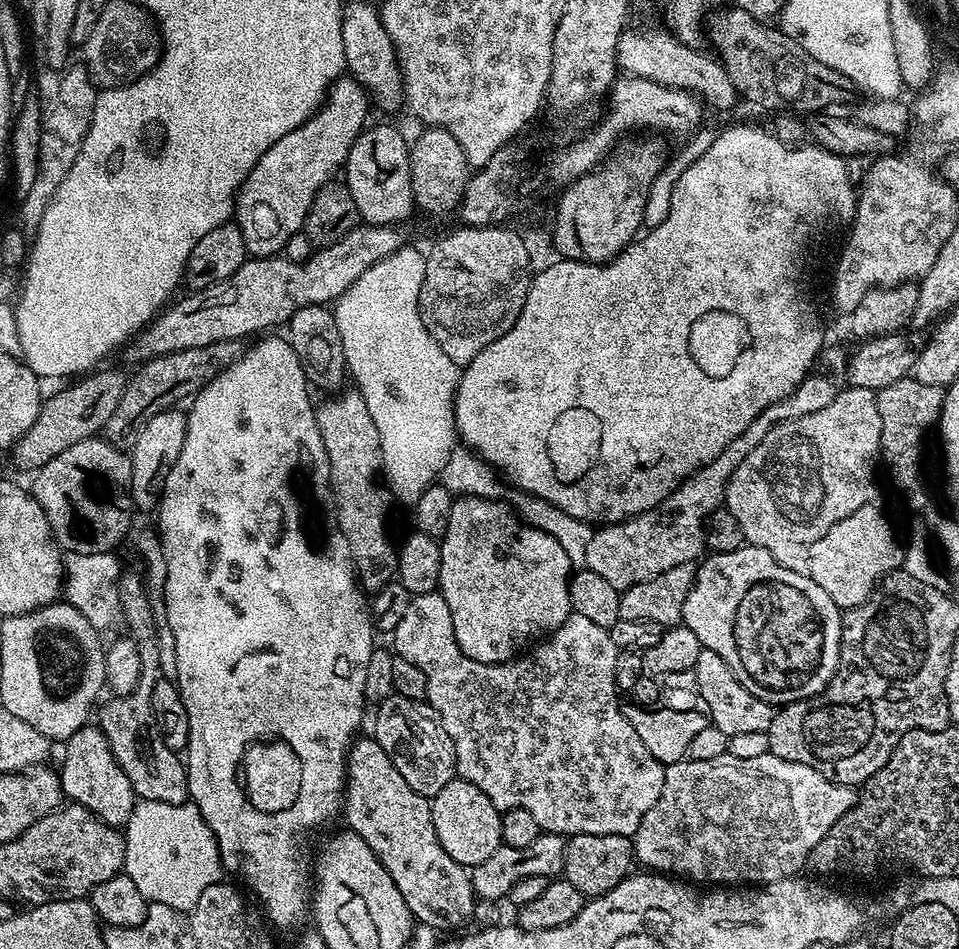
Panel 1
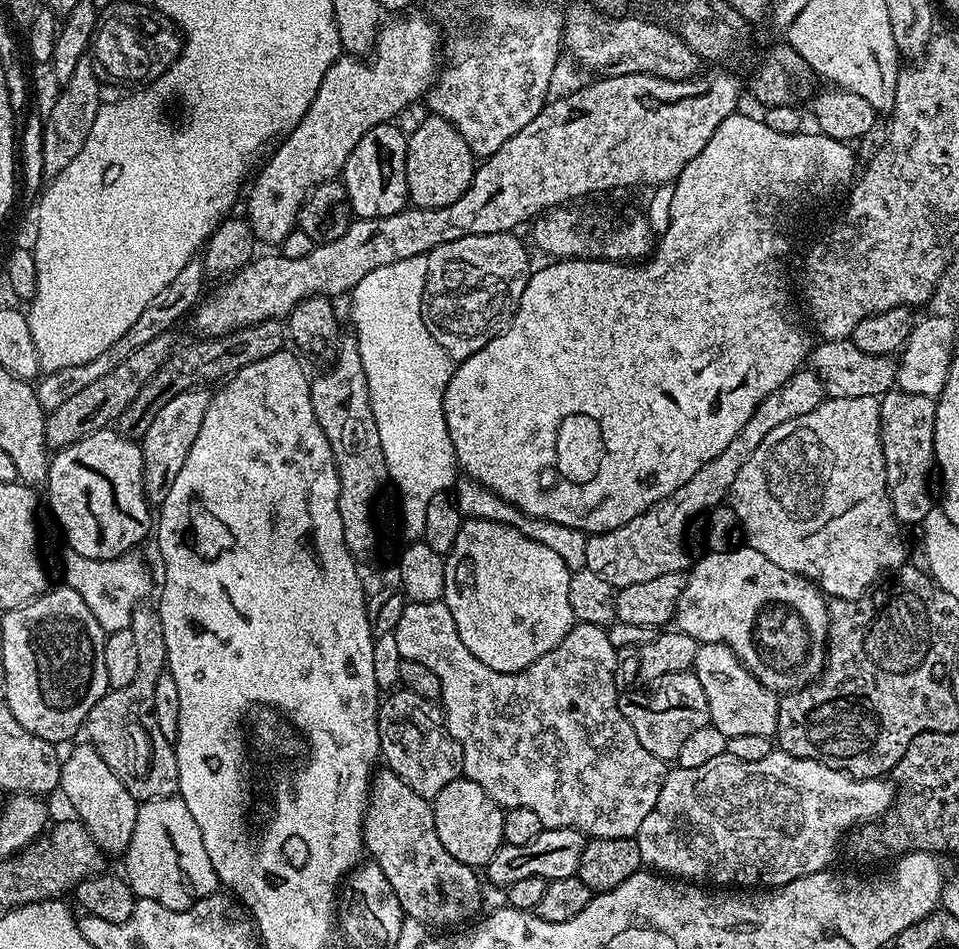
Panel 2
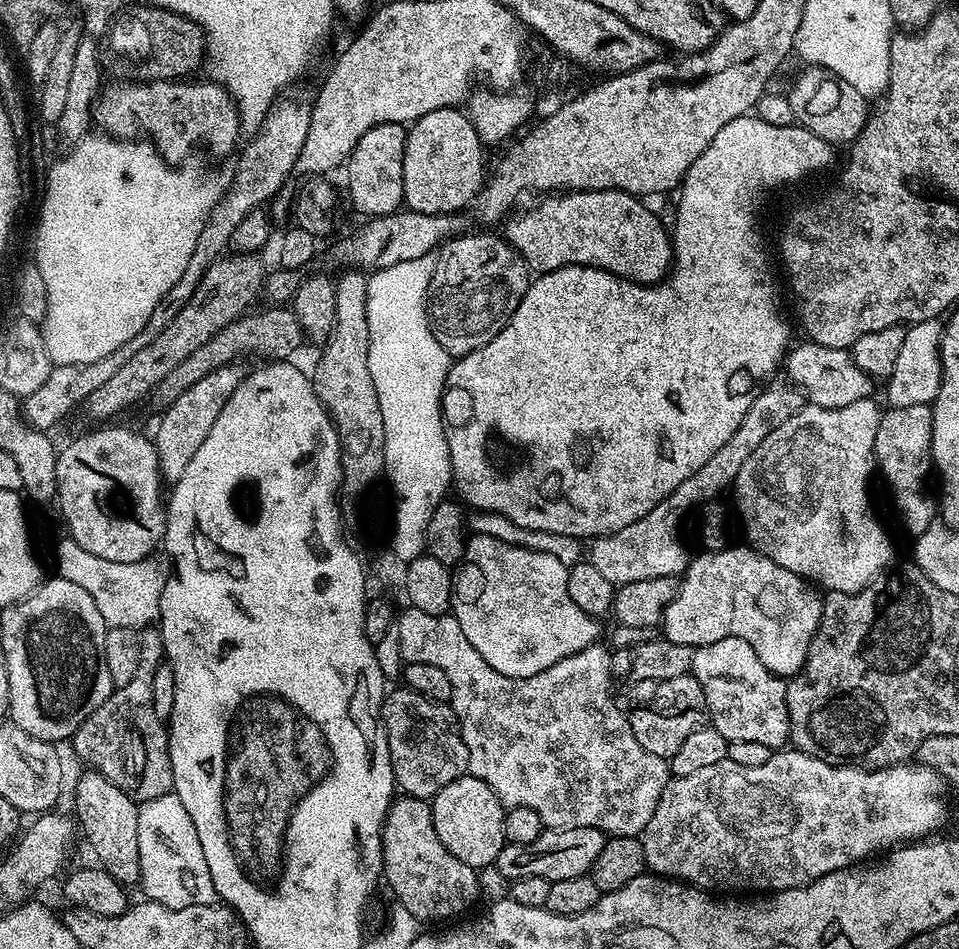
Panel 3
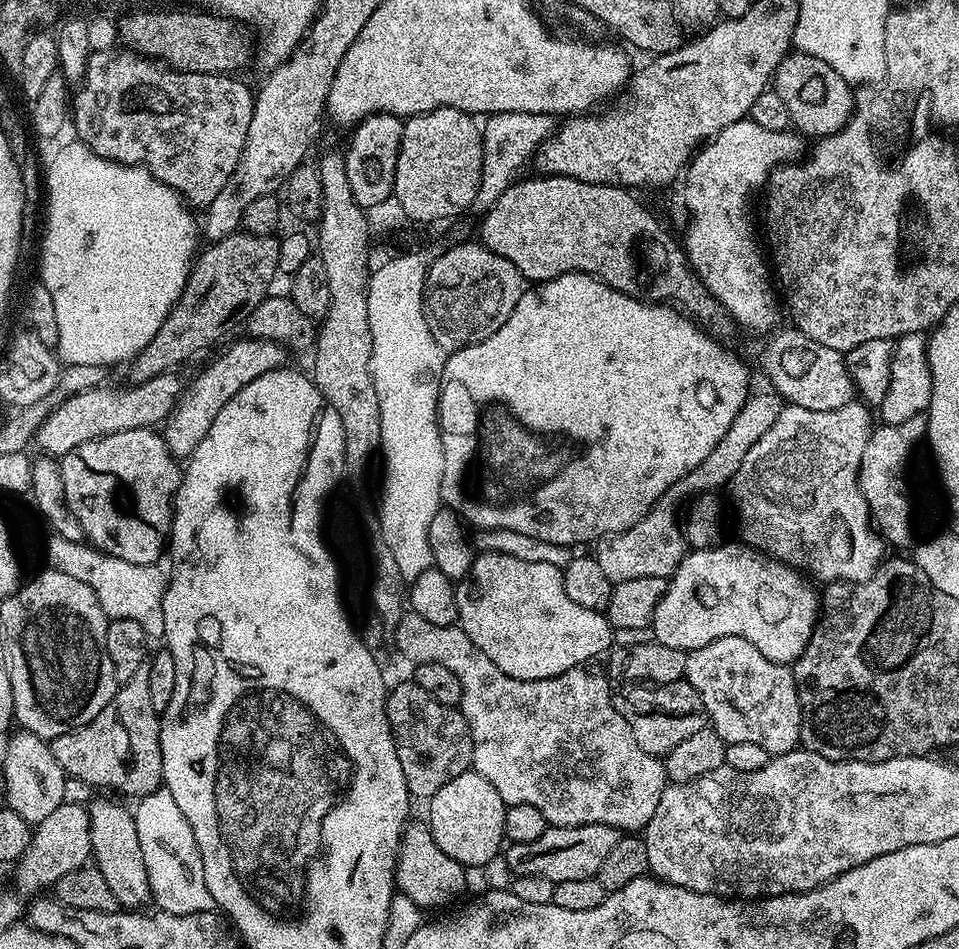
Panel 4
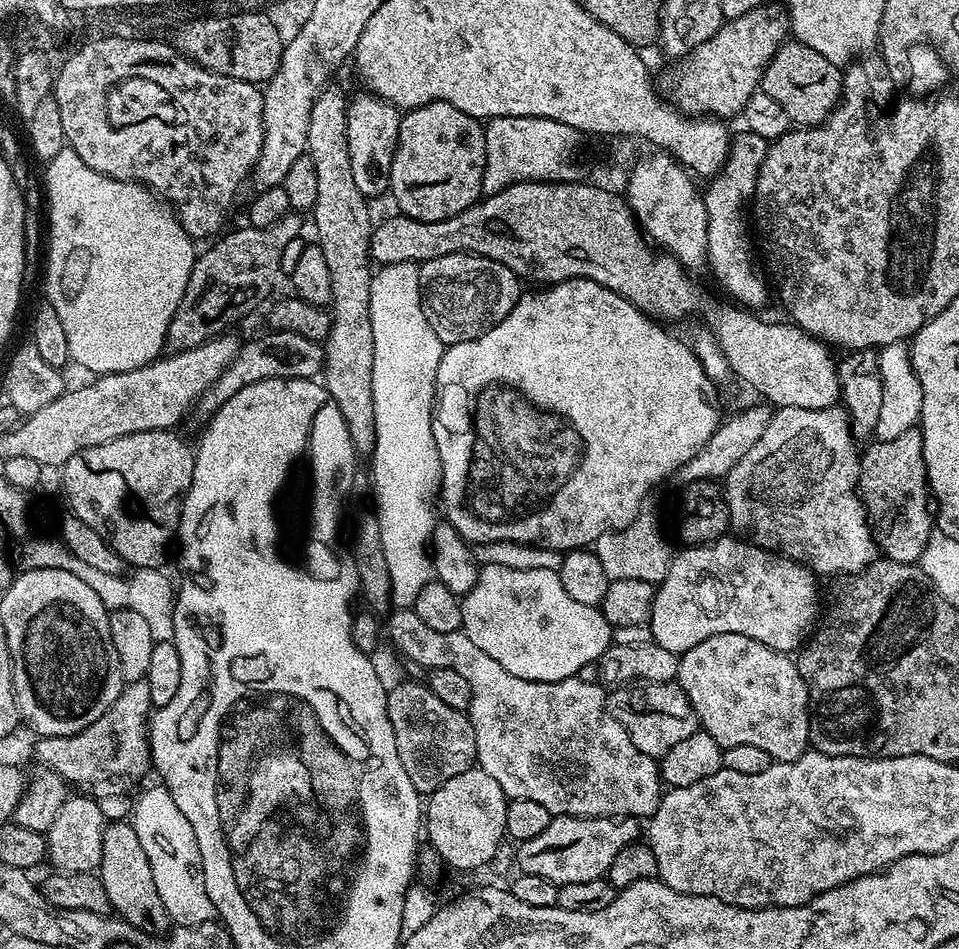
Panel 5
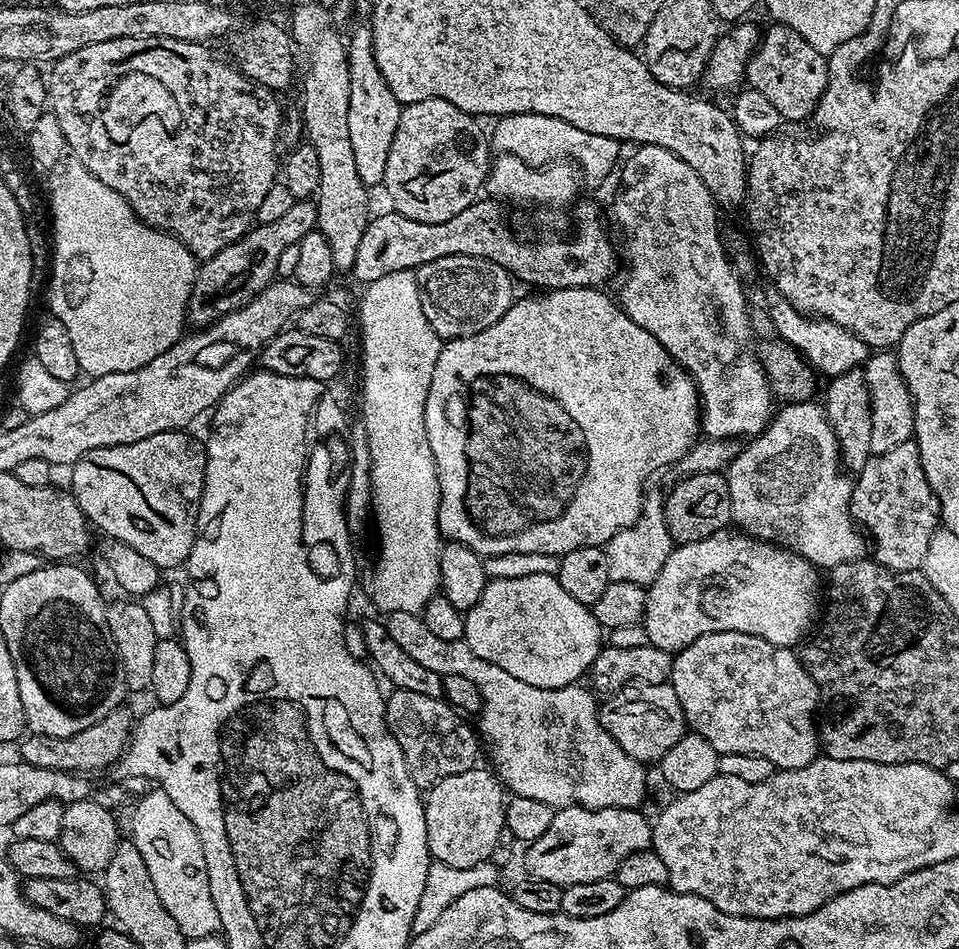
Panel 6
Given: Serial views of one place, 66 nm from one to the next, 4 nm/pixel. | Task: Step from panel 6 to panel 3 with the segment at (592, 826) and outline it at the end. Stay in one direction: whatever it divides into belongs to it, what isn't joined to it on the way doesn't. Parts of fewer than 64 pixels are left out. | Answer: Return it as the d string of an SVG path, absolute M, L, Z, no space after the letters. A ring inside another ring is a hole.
M593 828L546 830L533 844L505 843L495 865L509 882L518 878L530 878L530 874L538 874L538 878L546 878L550 881L578 878L591 873L598 854L602 854L605 839L605 833Z

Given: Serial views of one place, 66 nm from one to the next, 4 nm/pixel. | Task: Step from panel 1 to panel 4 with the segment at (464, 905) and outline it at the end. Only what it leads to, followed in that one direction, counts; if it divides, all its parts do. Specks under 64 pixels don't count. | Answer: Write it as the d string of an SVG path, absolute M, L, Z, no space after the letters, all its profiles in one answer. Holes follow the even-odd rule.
M409 823L400 840L400 853L396 859L396 887L421 910L440 908L464 892L465 865L459 864L450 854L442 854L442 846L434 842L427 823Z

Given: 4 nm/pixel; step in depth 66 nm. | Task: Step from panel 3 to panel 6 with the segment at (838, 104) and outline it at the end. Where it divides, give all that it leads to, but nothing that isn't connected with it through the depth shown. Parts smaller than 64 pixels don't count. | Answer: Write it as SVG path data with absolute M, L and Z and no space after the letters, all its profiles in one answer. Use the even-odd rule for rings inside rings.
M775 22L769 23L769 25L768 29L766 27L763 29L760 43L757 44L756 51L748 60L747 87L761 93L778 110L781 121L805 120L818 106L818 102L826 90L828 61L825 53L814 50L814 46L810 46L810 42L806 42L806 38L802 38L802 34L798 34L798 30Z

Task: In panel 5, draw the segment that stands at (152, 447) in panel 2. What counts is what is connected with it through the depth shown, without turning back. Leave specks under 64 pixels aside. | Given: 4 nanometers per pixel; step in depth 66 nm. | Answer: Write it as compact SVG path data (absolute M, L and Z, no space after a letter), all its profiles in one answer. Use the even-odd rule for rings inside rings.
M268 330L265 336L257 340L244 340L236 357L229 362L212 387L200 395L198 408L205 412L205 417L210 418L223 404L238 390L246 390L254 382L262 382L266 378L298 378L310 380L319 377L324 370L324 345L321 341L302 338L302 334Z

